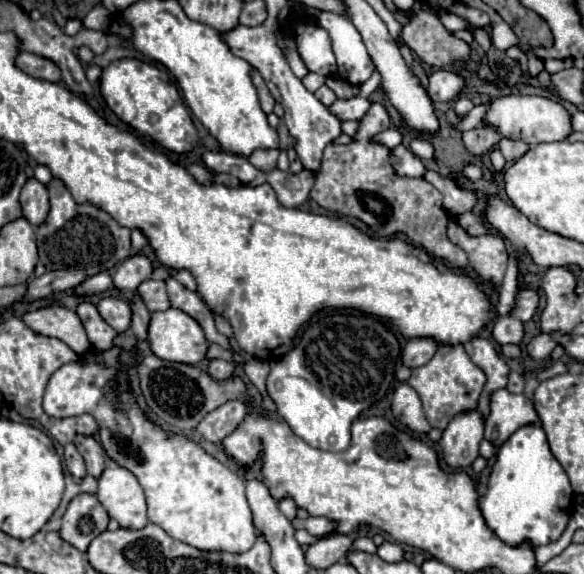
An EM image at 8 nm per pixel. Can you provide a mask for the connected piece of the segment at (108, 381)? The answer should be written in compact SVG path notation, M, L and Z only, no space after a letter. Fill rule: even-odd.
M114 348L100 356L84 354L78 362L58 368L44 392L44 412L54 418L68 418L84 412L92 414L98 420L104 450L118 466L128 468L140 480L148 502L148 520L158 524L168 536L198 550L222 550L232 554L250 550L258 532L252 524L244 480L198 444L154 426L144 416L130 390L120 394L114 378L116 356L120 356L126 366L136 360L136 352ZM96 360L104 364L100 366Z

